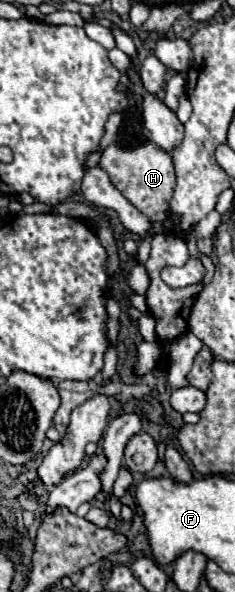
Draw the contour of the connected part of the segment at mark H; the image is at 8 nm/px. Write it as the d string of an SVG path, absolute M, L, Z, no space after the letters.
M150 142L138 148L120 148L118 144L112 144L102 152L98 166L108 174L114 188L120 190L122 196L128 198L146 218L150 218L152 222L160 222L166 218L176 186L176 174L170 154Z

